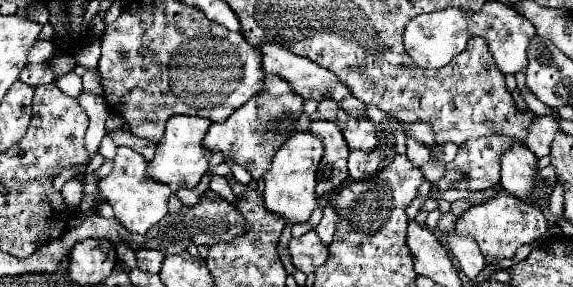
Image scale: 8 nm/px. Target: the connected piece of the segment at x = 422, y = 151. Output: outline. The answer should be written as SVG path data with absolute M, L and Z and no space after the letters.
M407 138L407 158L413 162L413 166L421 168L423 164L429 162L431 154L429 154L429 148L421 142L417 142L415 138Z

